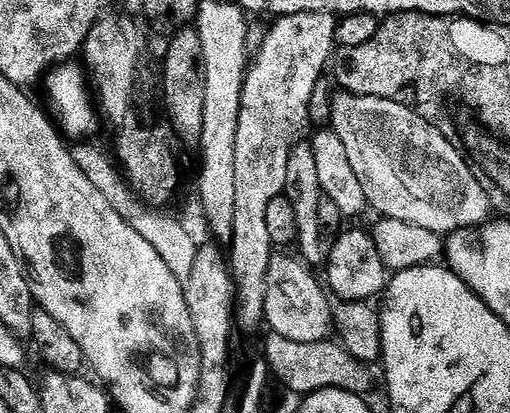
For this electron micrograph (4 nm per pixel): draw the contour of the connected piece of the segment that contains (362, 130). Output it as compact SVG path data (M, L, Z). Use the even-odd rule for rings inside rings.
M339 92L330 106L332 131L340 143L344 145L346 158L354 176L363 186L366 203L370 210L382 215L387 221L405 223L424 233L445 236L453 232L473 229L483 225L489 219L492 201L487 191L478 184L475 171L468 160L460 153L460 149L427 119L421 117L419 111L410 109L398 112L401 103L382 97L358 97L347 92ZM438 160L440 168L430 163Z

